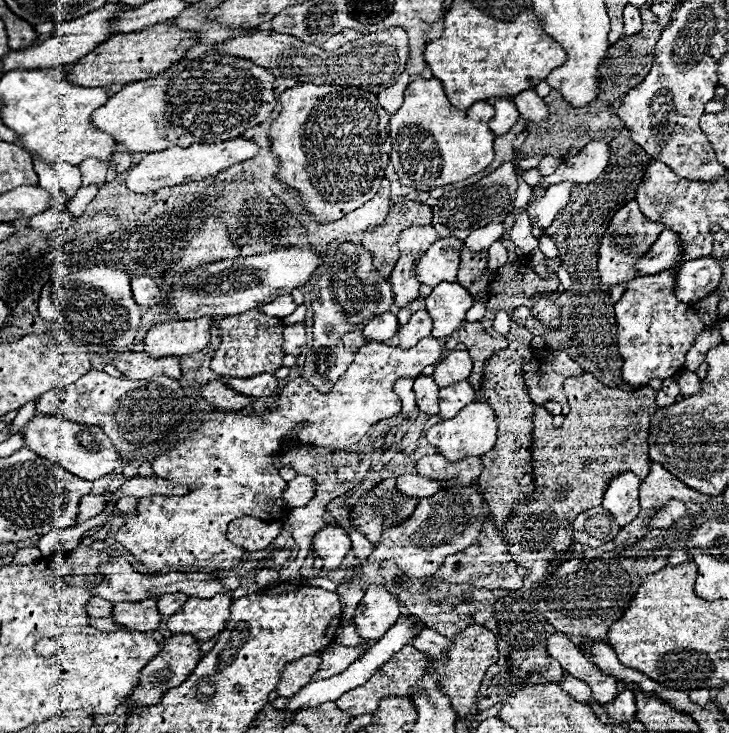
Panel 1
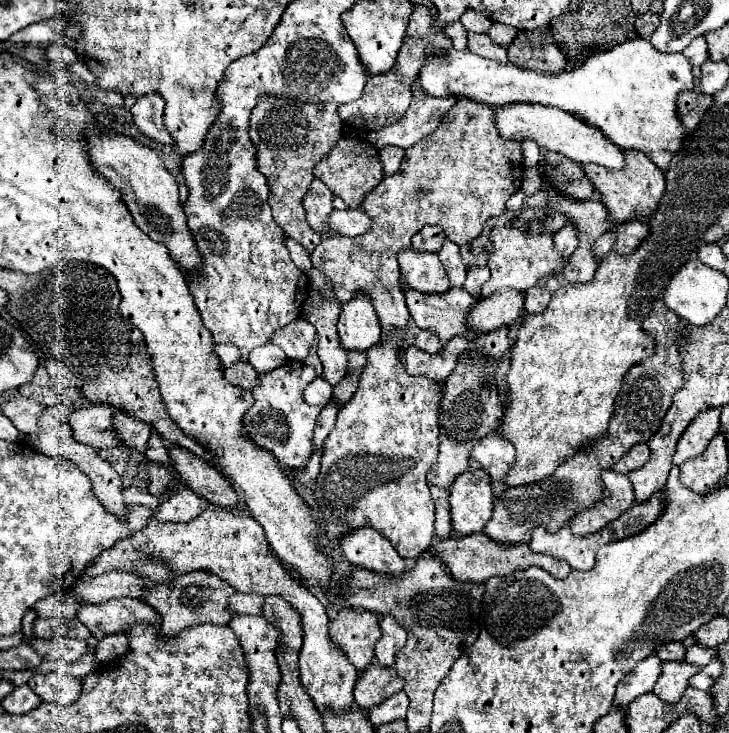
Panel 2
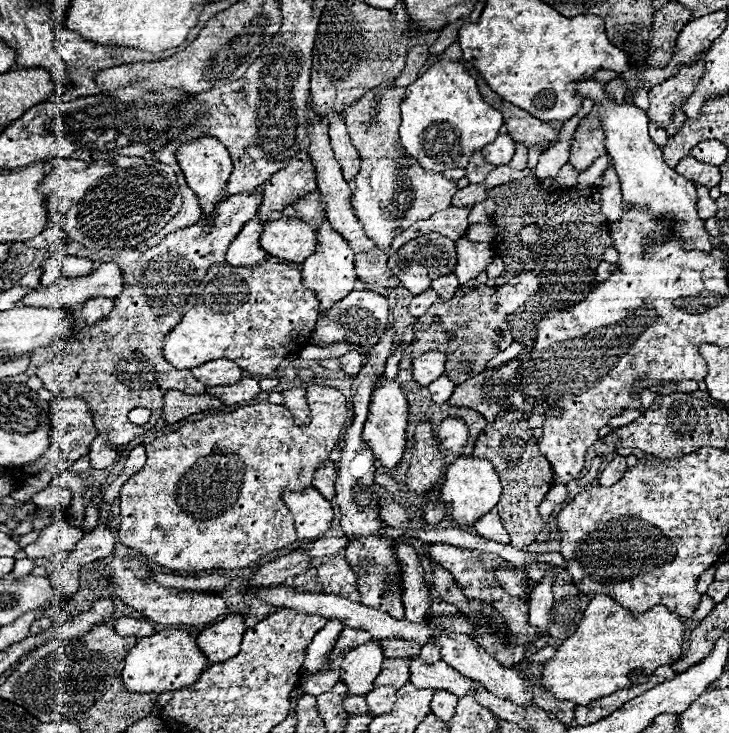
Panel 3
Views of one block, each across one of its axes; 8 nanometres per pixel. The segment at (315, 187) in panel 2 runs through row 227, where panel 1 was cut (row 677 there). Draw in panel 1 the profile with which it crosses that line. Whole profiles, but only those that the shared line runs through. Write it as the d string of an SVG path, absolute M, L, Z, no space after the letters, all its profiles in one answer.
M368 644L358 646L358 648L346 648L346 646L324 648L324 652L320 652L322 656L320 670L312 676L312 680L322 680L328 676L336 676L336 672L344 672L344 668L348 668L348 664L356 660L356 656L362 656L364 650L368 650Z

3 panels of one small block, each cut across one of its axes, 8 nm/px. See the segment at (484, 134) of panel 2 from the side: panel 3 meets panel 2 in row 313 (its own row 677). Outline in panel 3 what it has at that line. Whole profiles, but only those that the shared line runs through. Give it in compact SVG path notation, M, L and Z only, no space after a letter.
M385 658L382 664L382 672L374 680L374 688L378 686L392 686L402 688L410 680L410 670L405 659Z

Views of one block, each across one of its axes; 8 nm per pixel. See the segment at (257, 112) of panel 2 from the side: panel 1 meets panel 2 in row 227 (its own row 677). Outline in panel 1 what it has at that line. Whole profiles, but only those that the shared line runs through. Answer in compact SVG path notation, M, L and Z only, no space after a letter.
M308 654L302 656L290 664L280 674L280 682L276 686L276 694L282 698L292 698L300 688L304 688L310 682L310 676L320 668L320 656Z

